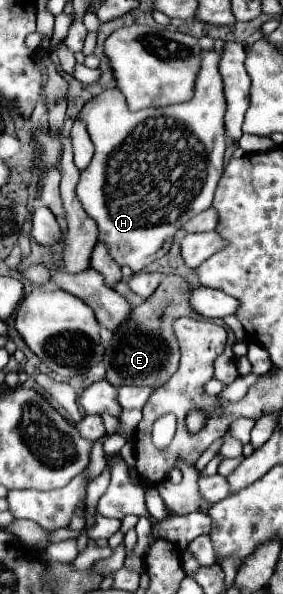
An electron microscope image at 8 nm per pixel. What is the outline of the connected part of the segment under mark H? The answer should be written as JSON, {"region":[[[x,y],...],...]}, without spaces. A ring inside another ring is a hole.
{"region":[[[202,51],[196,91],[194,97],[186,103],[168,105],[160,109],[142,109],[132,113],[126,105],[122,91],[106,89],[98,97],[90,99],[78,113],[78,117],[84,119],[90,139],[94,143],[94,157],[90,165],[80,173],[76,195],[84,211],[98,225],[98,243],[106,243],[110,257],[120,267],[128,265],[134,273],[138,273],[152,261],[164,257],[170,251],[174,235],[194,215],[206,211],[212,205],[214,189],[222,177],[222,159],[226,149],[226,133],[222,121],[226,101],[218,63],[220,55],[216,51]]]}

